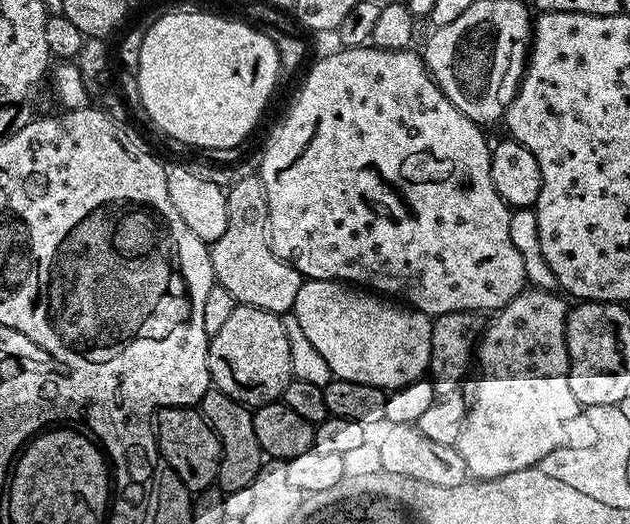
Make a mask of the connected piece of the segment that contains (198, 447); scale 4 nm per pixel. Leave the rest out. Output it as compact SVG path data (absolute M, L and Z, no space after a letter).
M195 407L161 408L154 420L158 452L163 463L182 478L188 491L197 494L217 483L220 475L220 440L215 430Z

